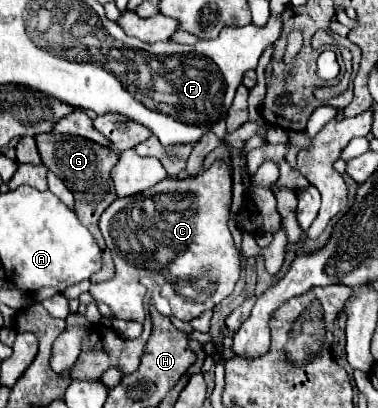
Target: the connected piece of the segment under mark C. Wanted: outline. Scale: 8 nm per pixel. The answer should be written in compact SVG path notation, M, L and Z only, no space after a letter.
M213 162L207 170L199 172L193 178L185 180L165 178L145 192L127 198L117 198L99 218L101 234L115 262L115 276L107 282L91 284L89 288L91 296L99 302L105 302L115 318L143 322L145 320L143 298L147 294L145 278L151 278L161 288L161 296L169 300L173 316L179 320L189 322L199 314L203 314L205 310L215 308L223 298L227 298L233 292L241 272L239 252L227 226L231 208L231 190L233 190L231 170L227 168L225 162Z

